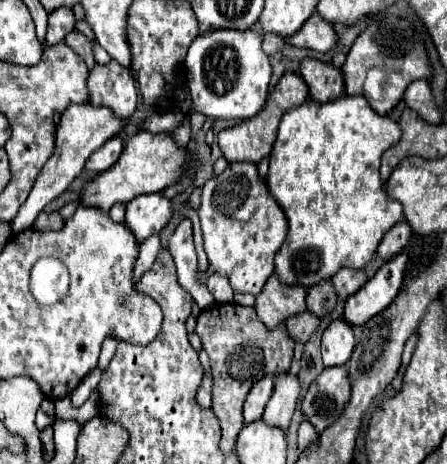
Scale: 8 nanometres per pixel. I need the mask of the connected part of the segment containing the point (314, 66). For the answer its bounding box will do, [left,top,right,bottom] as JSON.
[301,58,345,102]

